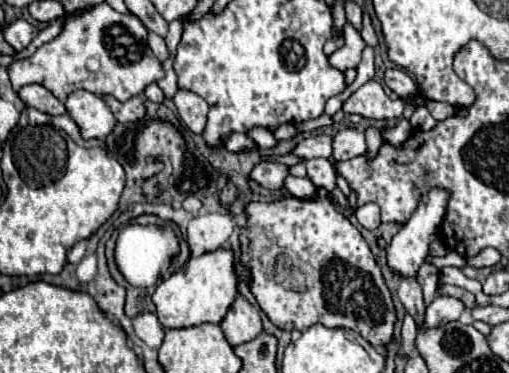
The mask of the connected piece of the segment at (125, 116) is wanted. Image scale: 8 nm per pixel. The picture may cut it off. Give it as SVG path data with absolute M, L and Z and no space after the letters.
M144 95L132 97L126 103L116 101L114 97L104 97L104 101L112 109L114 117L118 119L118 123L136 123L136 121L144 121L146 119L146 105L144 105L146 97Z

